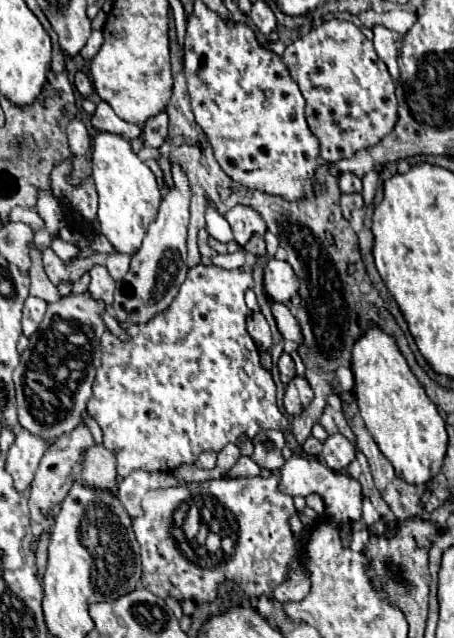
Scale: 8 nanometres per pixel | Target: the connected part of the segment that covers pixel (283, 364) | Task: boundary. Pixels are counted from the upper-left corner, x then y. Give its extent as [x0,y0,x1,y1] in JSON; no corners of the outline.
[278,354,296,384]

